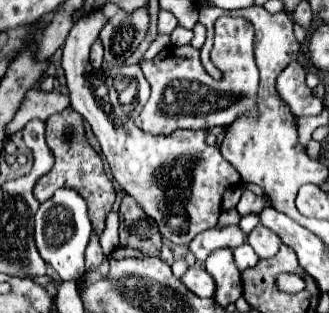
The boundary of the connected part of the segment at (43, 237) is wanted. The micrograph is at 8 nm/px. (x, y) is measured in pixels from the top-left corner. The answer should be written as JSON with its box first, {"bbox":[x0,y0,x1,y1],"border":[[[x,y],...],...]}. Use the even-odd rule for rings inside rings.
{"bbox":[36,189,92,281],"border":[[[58,189],[36,211],[36,247],[40,257],[50,263],[62,281],[76,281],[84,275],[84,251],[92,233],[92,225],[86,213],[86,201],[72,189]]]}

